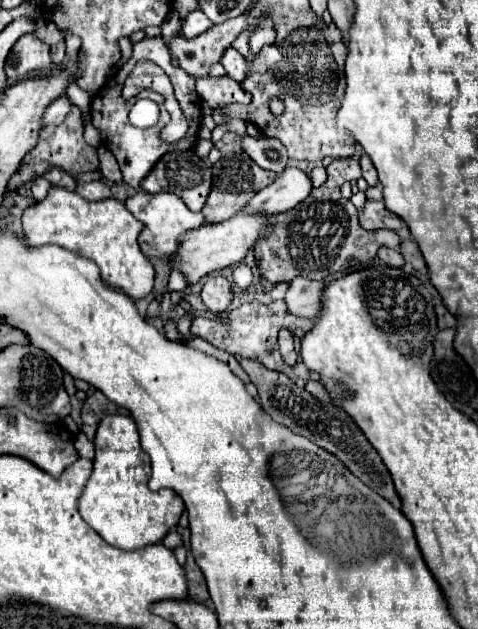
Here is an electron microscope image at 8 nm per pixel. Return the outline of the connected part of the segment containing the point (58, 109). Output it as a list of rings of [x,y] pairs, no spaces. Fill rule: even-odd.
[[[67,96],[57,98],[53,104],[49,104],[49,106],[45,108],[45,112],[43,112],[43,116],[41,116],[41,124],[43,124],[43,126],[49,126],[49,124],[55,124],[55,126],[57,126],[57,124],[61,124],[61,122],[65,120],[69,108],[71,108],[71,100],[69,100]]]

